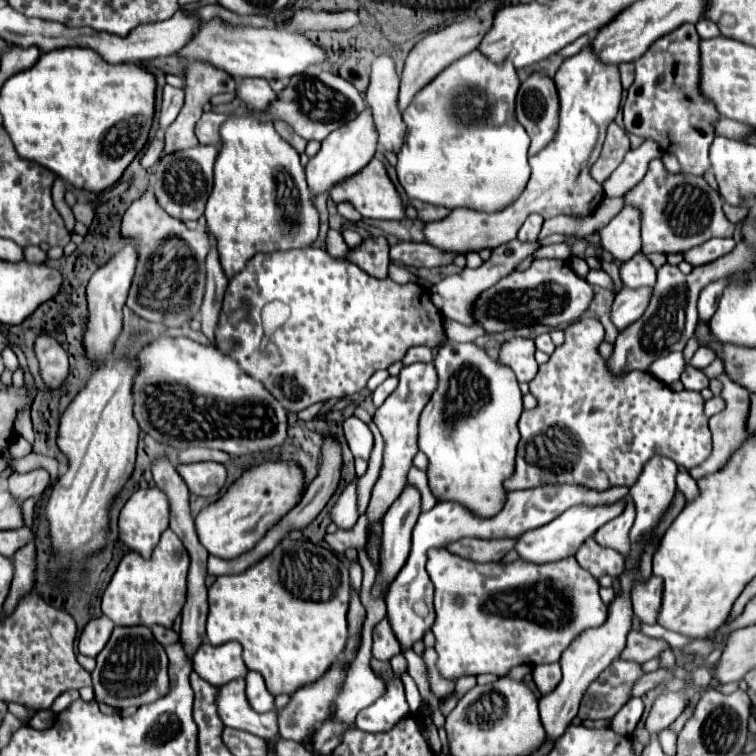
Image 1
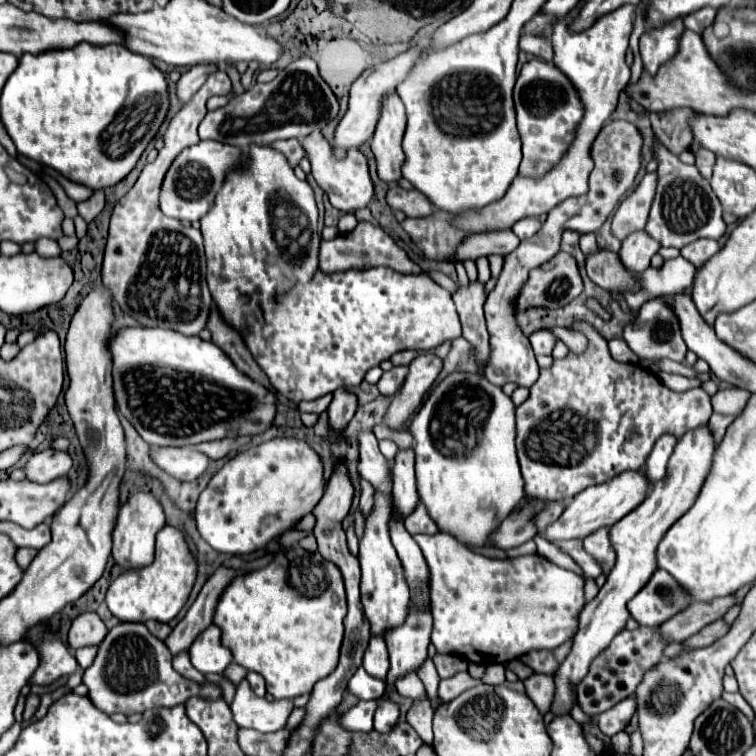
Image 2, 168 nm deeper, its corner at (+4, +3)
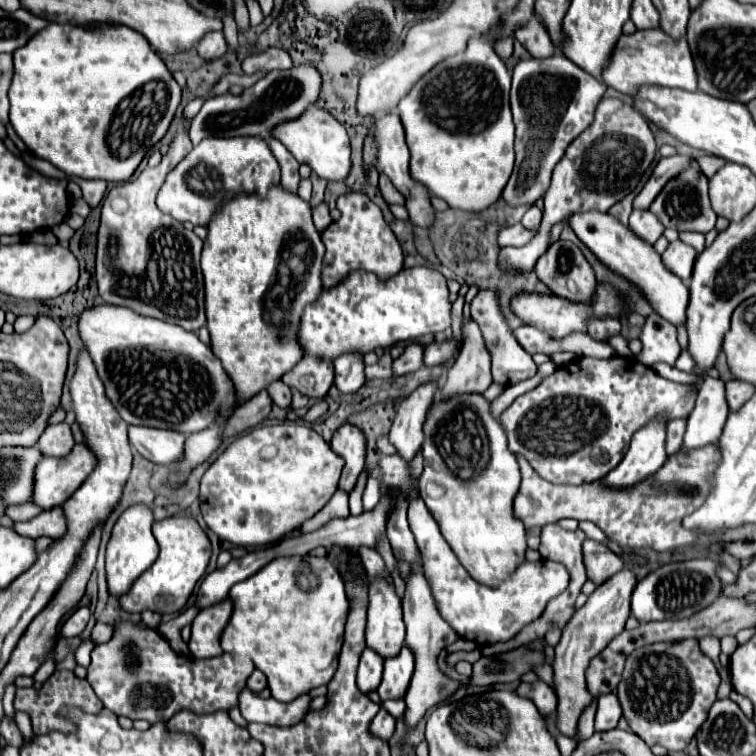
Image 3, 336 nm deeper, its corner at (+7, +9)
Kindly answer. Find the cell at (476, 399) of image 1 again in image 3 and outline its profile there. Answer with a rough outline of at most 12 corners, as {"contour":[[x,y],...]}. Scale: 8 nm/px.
{"contour":[[482,394],[436,400],[420,498],[468,574],[524,562],[520,466]]}

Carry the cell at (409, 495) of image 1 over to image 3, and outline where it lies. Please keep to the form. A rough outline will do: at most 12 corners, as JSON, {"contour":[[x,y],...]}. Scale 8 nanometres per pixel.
{"contour":[[438,386],[402,400],[390,444],[406,464],[420,452],[422,424]]}

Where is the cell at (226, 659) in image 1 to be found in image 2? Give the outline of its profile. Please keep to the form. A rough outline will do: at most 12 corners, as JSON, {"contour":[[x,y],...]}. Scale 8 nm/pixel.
{"contour":[[205,628],[189,648],[193,666],[221,674],[233,662],[221,630]]}

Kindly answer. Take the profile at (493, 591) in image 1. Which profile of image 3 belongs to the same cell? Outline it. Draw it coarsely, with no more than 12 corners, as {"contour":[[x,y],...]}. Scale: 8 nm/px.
{"contour":[[422,498],[410,530],[442,618],[484,646],[512,640],[568,588],[560,562],[478,584]]}

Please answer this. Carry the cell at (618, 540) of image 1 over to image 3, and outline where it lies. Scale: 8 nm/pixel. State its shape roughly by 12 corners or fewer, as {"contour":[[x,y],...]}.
{"contour":[[584,540],[588,578],[600,586],[624,568],[606,544]]}

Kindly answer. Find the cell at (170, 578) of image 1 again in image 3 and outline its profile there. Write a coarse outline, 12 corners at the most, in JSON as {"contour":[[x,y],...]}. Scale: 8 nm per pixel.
{"contour":[[190,516],[154,522],[160,554],[118,596],[126,612],[176,614],[212,548]]}

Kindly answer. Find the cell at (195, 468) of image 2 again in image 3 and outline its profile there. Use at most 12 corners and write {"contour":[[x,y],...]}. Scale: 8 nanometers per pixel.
{"contour":[[104,304],[80,338],[150,462],[238,406],[210,346]]}

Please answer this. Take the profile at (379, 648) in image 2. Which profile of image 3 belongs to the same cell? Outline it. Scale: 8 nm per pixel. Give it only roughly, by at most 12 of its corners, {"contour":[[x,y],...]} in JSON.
{"contour":[[366,648],[358,666],[358,688],[376,690],[382,678],[380,654]]}

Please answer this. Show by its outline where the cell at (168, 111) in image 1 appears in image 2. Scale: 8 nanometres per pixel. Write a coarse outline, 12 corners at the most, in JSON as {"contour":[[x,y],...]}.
{"contour":[[197,64],[177,82],[183,102],[205,84],[217,64]]}

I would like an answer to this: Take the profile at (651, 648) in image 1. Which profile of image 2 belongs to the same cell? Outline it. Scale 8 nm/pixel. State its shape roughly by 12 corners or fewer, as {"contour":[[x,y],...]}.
{"contour":[[735,594],[693,602],[659,632],[683,642],[737,604]]}

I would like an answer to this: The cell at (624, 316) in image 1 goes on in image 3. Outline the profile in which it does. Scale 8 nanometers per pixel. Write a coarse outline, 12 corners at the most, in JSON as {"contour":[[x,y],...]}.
{"contour":[[670,242],[662,254],[664,266],[690,282],[696,250]]}

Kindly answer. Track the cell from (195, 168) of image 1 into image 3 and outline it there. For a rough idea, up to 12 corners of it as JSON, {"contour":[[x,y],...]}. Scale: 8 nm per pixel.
{"contour":[[204,138],[156,204],[206,226],[236,190],[264,196],[280,168],[264,138]]}

